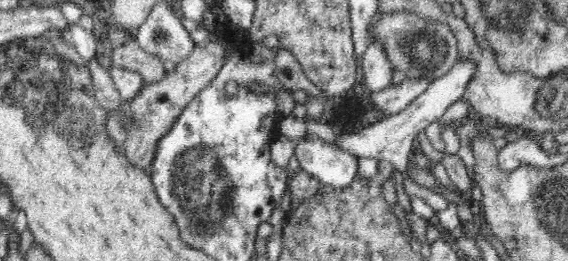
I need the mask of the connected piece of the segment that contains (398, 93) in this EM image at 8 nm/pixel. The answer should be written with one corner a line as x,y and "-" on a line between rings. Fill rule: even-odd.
426,78
405,80
400,84
388,86
380,92
370,92
369,102
377,114
390,116
404,110
432,81

